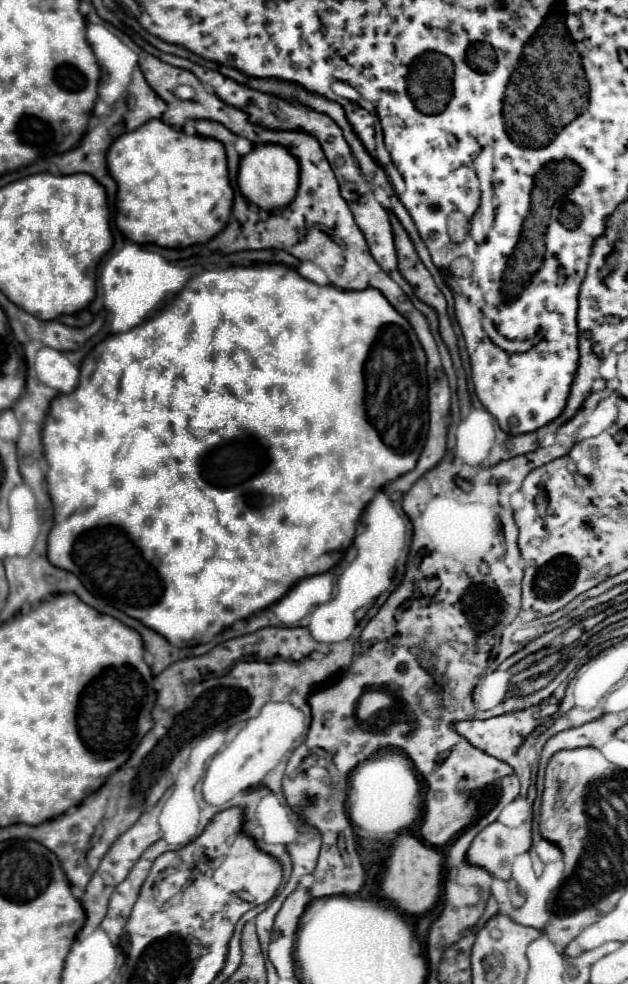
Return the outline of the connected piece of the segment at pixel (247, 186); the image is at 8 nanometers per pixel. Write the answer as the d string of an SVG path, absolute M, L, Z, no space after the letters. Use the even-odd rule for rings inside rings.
M277 144L255 146L247 156L241 158L237 184L239 184L241 194L251 204L259 206L261 210L275 212L293 202L295 190L299 186L299 164L283 146L277 146Z

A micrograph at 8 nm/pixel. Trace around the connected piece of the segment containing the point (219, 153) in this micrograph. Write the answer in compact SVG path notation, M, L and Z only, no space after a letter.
M159 120L119 136L107 152L107 168L117 182L115 226L135 244L187 248L209 242L229 222L233 188L227 176L223 144L187 136Z

